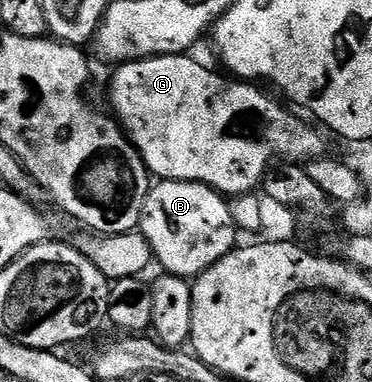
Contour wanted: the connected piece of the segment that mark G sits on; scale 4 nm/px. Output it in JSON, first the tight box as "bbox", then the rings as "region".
{"bbox":[110,55,327,199],"region":[[[190,55],[143,57],[141,61],[119,64],[115,69],[118,70],[110,81],[113,116],[155,178],[196,181],[227,199],[233,199],[253,194],[261,186],[267,169],[279,159],[286,163],[305,163],[327,156],[326,141],[313,129],[313,124],[297,121],[285,109],[285,104],[277,105],[268,94],[258,90],[261,88],[257,84],[231,79],[221,72],[213,73],[200,62],[193,61]]]}

